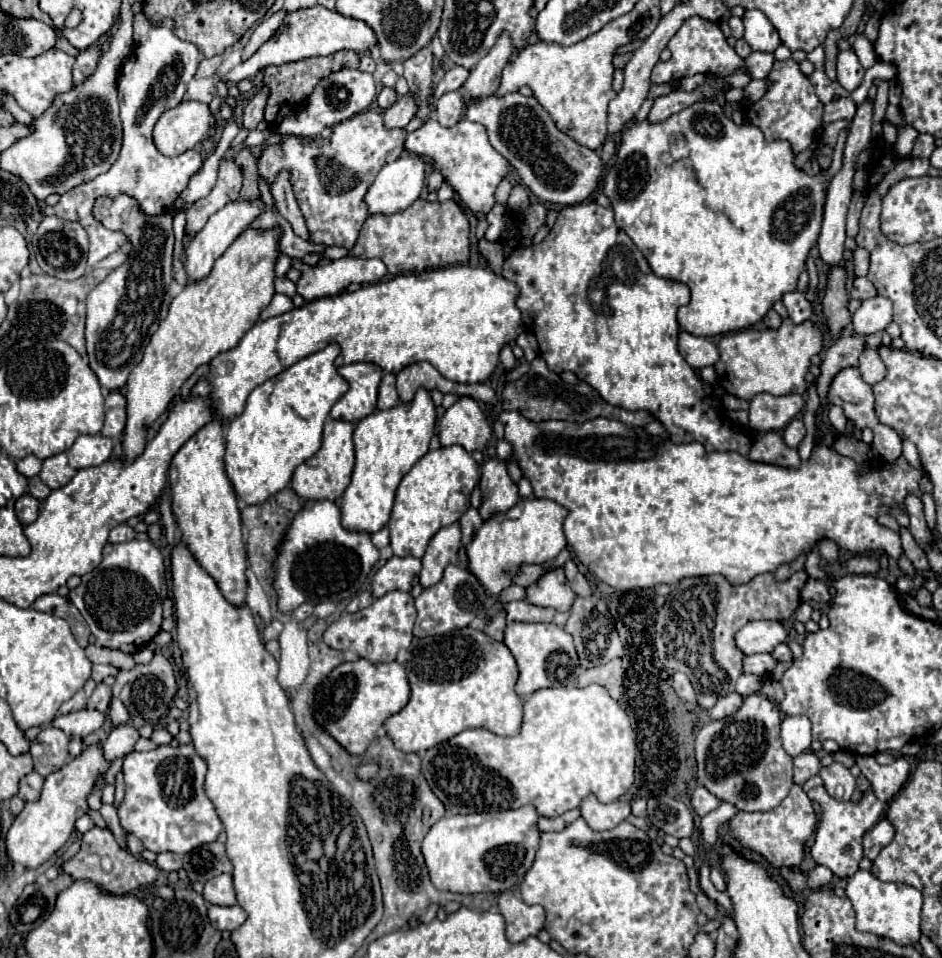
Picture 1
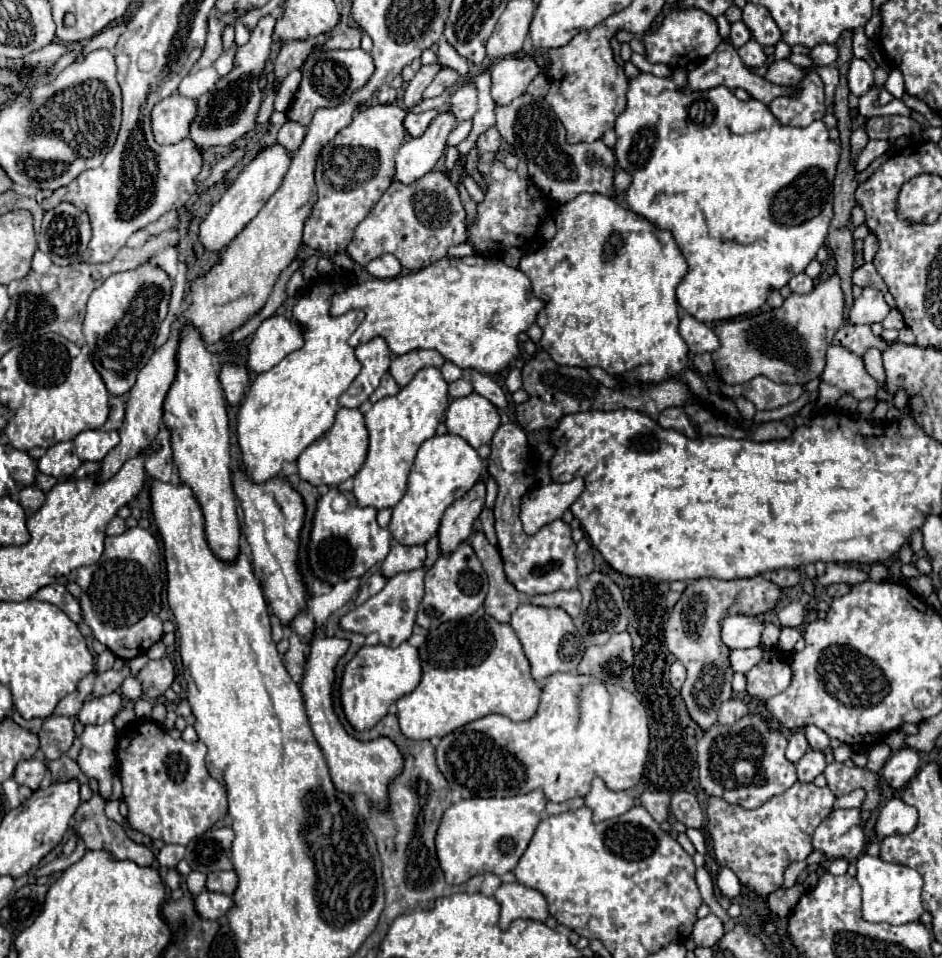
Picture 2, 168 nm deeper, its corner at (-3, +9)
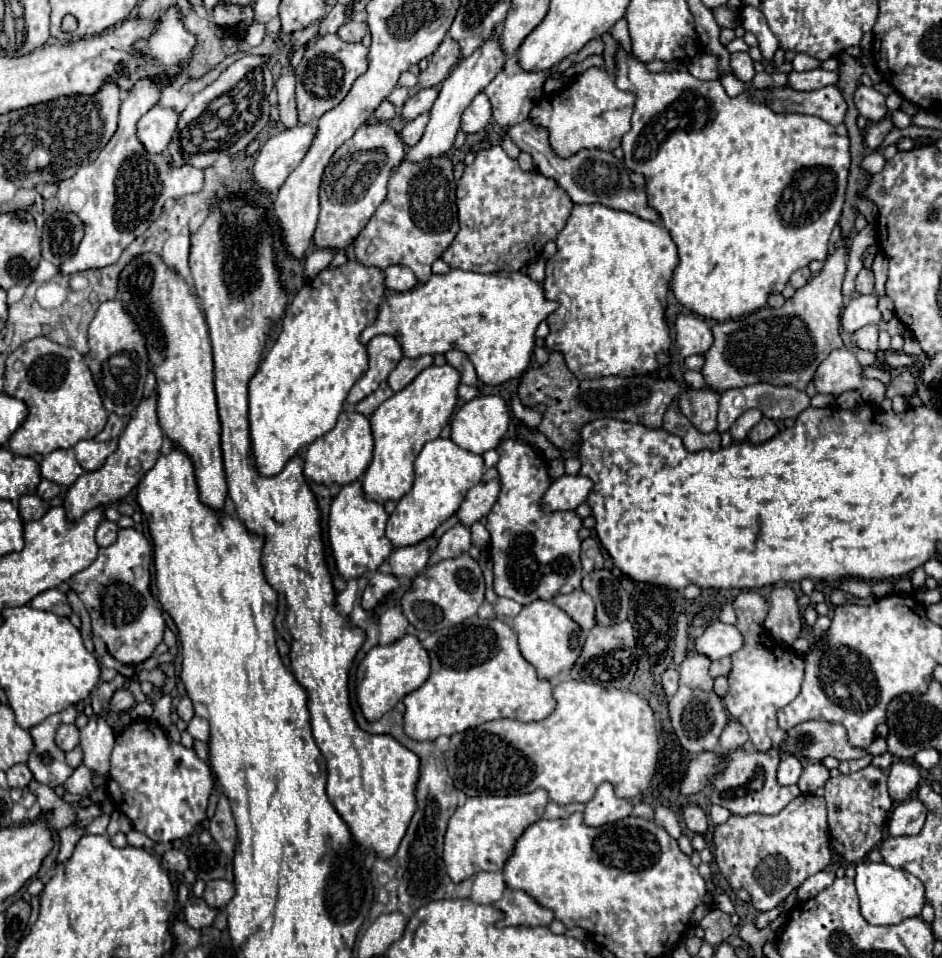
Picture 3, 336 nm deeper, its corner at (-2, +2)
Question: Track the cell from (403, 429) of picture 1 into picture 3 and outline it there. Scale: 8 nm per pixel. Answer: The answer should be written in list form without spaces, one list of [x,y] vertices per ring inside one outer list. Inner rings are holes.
[[[430,365],[410,385],[394,393],[372,413],[370,423],[374,433],[374,459],[362,479],[368,499],[378,503],[390,499],[400,501],[412,489],[414,459],[418,457],[422,445],[436,439],[442,427],[450,421],[458,405],[458,385],[460,373],[452,365]]]

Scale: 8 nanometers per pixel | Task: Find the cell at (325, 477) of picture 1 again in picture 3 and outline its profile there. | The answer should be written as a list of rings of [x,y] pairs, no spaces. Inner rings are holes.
[[[342,411],[338,417],[336,427],[318,437],[306,451],[304,451],[304,475],[310,481],[322,483],[322,485],[348,485],[364,475],[372,461],[372,451],[374,451],[374,441],[372,441],[372,431],[370,431],[370,421],[356,411]]]

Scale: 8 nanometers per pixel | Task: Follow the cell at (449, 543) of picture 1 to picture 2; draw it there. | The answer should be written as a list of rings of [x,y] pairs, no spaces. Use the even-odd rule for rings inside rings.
[[[477,482],[465,498],[457,500],[449,506],[441,518],[439,526],[439,550],[441,554],[449,554],[455,550],[473,530],[473,522],[479,516],[485,504],[485,484]]]

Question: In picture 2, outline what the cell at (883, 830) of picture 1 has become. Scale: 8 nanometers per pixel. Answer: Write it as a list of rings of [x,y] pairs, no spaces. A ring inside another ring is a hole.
[[[891,798],[879,812],[875,822],[875,834],[879,840],[891,834],[909,834],[917,824],[917,810],[901,798]]]

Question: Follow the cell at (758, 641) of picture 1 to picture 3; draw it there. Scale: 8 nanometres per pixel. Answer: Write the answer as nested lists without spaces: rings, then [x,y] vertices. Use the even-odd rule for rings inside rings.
[[[712,621],[708,629],[694,641],[696,653],[708,657],[708,659],[722,659],[732,655],[744,645],[742,635],[734,625],[726,625],[722,621]]]

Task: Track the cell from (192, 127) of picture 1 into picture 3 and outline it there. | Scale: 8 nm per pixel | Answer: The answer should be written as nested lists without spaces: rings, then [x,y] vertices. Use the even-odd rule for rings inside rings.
[[[152,107],[136,125],[136,137],[148,149],[148,153],[156,155],[166,149],[174,131],[176,131],[178,115],[172,109]]]

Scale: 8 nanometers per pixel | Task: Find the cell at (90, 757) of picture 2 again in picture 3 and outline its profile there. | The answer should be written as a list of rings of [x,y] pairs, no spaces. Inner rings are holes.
[[[88,707],[88,711],[86,711],[86,715],[88,715],[88,723],[86,723],[84,729],[80,729],[80,747],[82,747],[82,751],[84,751],[84,765],[86,765],[90,771],[94,771],[94,773],[108,775],[108,769],[110,769],[110,753],[112,753],[112,747],[114,747],[114,733],[112,733],[112,727],[110,727],[104,719],[100,719],[100,717],[96,719],[94,713],[90,711],[90,707]]]

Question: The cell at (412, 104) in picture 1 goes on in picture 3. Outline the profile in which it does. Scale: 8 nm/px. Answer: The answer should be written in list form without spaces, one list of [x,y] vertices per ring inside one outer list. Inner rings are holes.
[[[446,37],[440,43],[440,47],[434,51],[428,69],[418,75],[418,83],[422,87],[436,87],[448,77],[450,69],[456,65],[456,61],[460,61],[460,57],[462,53],[460,53],[458,41],[454,41],[452,37]]]

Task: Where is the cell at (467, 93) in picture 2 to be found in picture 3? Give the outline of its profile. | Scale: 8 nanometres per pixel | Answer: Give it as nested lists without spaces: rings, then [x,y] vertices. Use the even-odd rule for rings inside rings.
[[[478,93],[462,115],[462,131],[468,135],[480,133],[488,127],[490,119],[492,119],[492,105],[484,93]]]

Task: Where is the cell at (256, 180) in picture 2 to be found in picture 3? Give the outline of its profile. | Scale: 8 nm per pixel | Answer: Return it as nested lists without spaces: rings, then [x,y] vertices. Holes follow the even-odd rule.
[[[298,123],[292,129],[270,137],[258,153],[254,165],[254,181],[260,189],[274,193],[286,181],[286,177],[296,169],[296,165],[308,153],[312,139],[316,137],[316,125]]]

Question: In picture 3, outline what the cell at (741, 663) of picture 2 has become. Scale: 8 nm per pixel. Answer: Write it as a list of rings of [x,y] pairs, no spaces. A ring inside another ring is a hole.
[[[728,657],[718,659],[718,661],[712,661],[712,663],[710,663],[710,673],[712,673],[712,677],[726,675],[728,671],[730,671],[730,659],[728,659]]]

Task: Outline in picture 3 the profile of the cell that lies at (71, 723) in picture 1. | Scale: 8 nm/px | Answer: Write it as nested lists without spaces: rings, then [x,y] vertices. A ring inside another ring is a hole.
[[[118,689],[116,693],[114,693],[114,697],[112,697],[112,701],[110,701],[110,711],[128,711],[128,709],[132,709],[136,705],[136,699],[134,699],[134,695],[130,693],[130,689]]]

